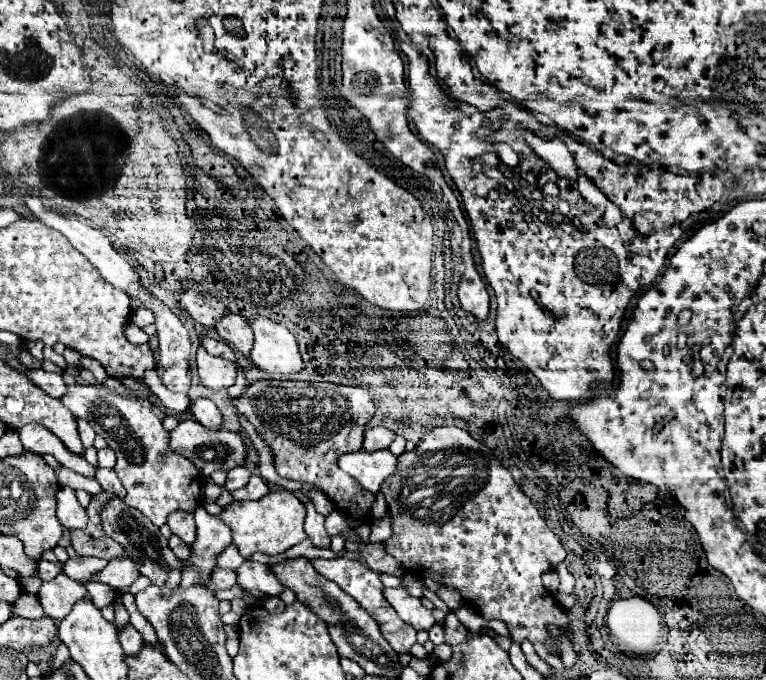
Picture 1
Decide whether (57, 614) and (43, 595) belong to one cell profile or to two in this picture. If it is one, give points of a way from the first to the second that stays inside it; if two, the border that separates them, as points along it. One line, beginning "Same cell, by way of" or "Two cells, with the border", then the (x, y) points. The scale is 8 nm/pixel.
Same cell, by way of (56, 601)

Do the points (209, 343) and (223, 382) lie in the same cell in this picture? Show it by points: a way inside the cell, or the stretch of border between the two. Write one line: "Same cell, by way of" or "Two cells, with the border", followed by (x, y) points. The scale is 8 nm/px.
Two cells, with the border (201, 345), (203, 345), (203, 347), (210, 354), (213, 354), (217, 357), (225, 358), (226, 360), (230, 360), (230, 362), (236, 363)

